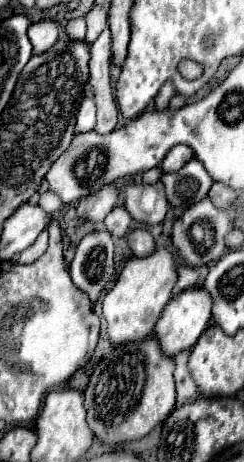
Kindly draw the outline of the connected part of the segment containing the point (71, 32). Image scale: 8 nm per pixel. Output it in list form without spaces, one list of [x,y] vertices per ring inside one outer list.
[[[84,16],[70,20],[64,26],[64,32],[66,32],[66,36],[70,40],[84,40],[84,34],[86,34],[86,20],[84,20]]]

